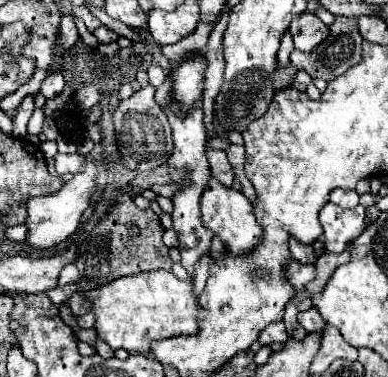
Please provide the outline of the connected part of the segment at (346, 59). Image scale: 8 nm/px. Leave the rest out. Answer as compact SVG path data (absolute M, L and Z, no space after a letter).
M336 16L336 22L330 26L330 36L322 42L322 46L318 46L318 50L312 50L310 54L294 50L290 60L312 78L334 80L342 76L350 66L362 62L362 36L358 32L358 20Z

